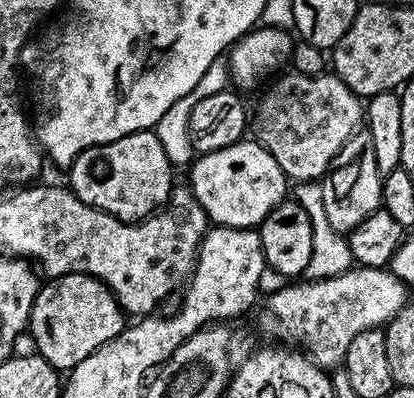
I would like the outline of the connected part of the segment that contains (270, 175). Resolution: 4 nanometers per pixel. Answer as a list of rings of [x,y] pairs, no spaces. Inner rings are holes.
[[[253,138],[224,146],[215,152],[203,152],[189,165],[188,187],[207,217],[224,228],[257,229],[262,219],[287,195],[288,177],[276,166],[276,158]]]

